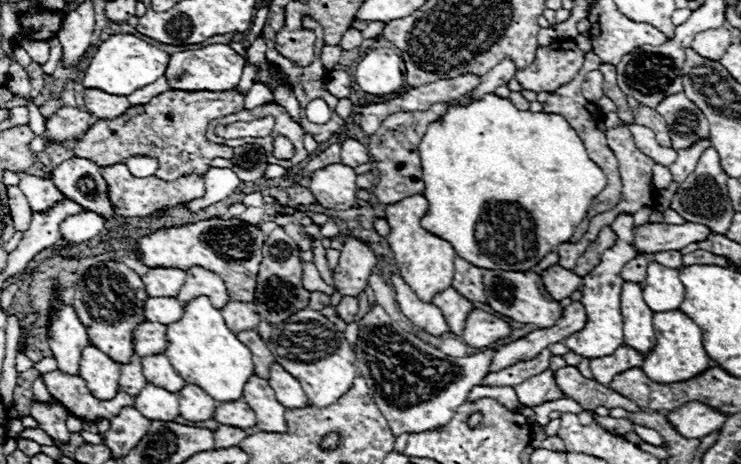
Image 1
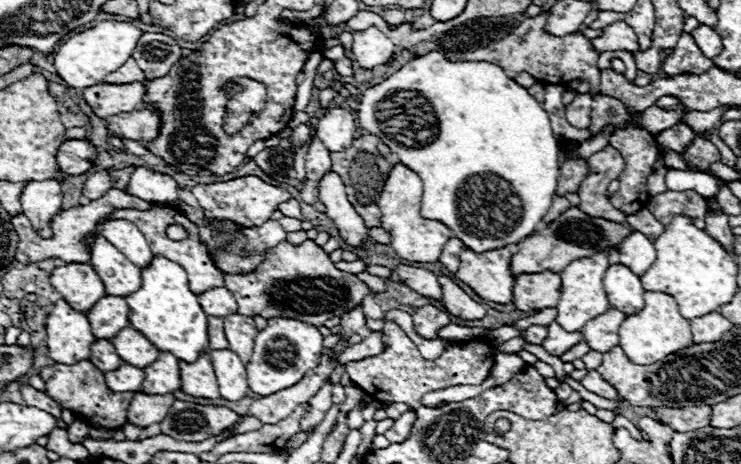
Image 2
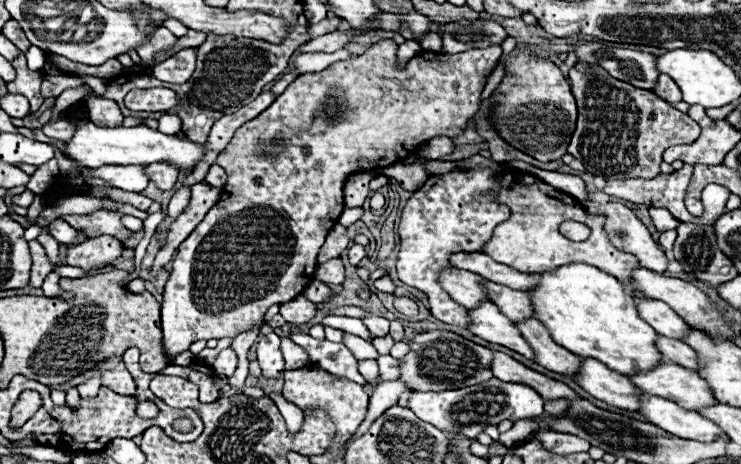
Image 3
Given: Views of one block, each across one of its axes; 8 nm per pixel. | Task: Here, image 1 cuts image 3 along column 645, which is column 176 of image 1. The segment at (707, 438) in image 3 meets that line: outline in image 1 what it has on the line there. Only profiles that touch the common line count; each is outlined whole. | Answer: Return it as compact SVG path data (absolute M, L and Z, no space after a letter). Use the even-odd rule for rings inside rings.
M146 384L140 394L134 396L134 408L148 420L176 420L176 416L180 416L178 396L154 384Z

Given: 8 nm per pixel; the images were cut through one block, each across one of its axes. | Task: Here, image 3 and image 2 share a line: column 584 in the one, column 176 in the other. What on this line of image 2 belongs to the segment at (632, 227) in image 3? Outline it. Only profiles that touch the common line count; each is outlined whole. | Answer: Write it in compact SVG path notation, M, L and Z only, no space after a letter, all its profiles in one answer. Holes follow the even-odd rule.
M168 202L168 204L178 208L192 224L198 226L200 242L206 244L208 254L212 256L212 262L216 264L216 268L220 268L222 274L248 274L248 272L252 272L264 260L268 248L274 248L280 240L286 240L286 230L276 220L266 220L262 226L240 228L238 224L232 224L230 220L208 218L202 208L192 208L184 202Z

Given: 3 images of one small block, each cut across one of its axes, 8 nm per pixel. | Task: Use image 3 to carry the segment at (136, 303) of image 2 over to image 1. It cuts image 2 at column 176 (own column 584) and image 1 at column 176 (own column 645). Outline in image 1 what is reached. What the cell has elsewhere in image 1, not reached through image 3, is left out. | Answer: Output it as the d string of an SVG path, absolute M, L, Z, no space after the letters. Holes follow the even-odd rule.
M198 296L196 300L190 300L184 306L182 318L178 322L166 324L166 336L168 336L168 346L164 354L168 356L176 372L184 376L184 382L196 384L210 398L218 402L240 400L244 382L248 380L248 376L254 374L252 354L228 330L220 310L214 308L206 296Z

